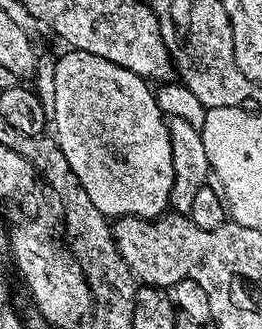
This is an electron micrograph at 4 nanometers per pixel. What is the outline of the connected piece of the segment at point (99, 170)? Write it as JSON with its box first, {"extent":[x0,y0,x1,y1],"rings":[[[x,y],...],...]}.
{"extent":[49,48,173,219],"rings":[[[68,48],[67,54],[55,65],[55,74],[51,81],[55,84],[55,90],[49,97],[49,117],[53,122],[53,136],[65,159],[69,159],[69,167],[73,167],[73,175],[85,187],[85,195],[93,199],[93,207],[101,211],[108,219],[118,219],[120,217],[146,217],[148,219],[158,219],[168,212],[171,203],[171,192],[173,191],[173,147],[169,139],[169,121],[163,110],[156,101],[156,94],[152,86],[142,77],[138,77],[133,71],[125,67],[117,67],[117,63],[109,63],[109,59],[101,59],[101,55],[89,55],[89,51]]]}

